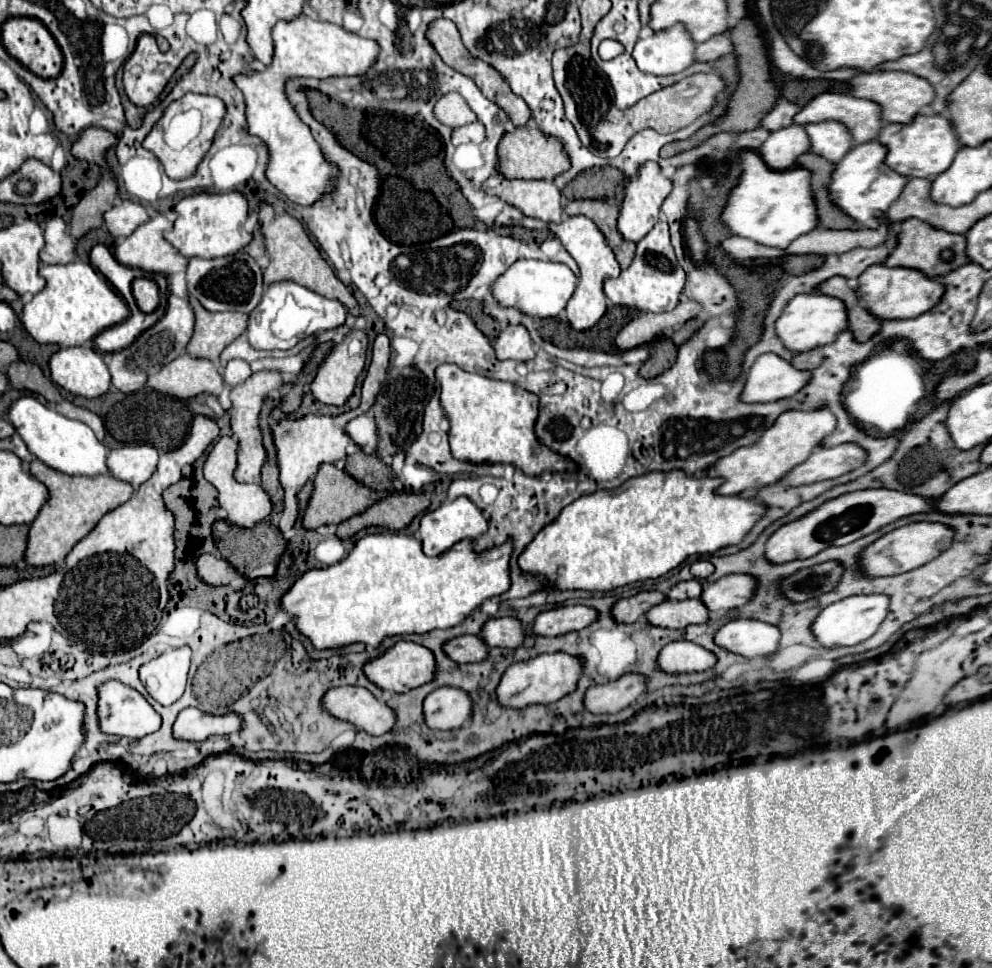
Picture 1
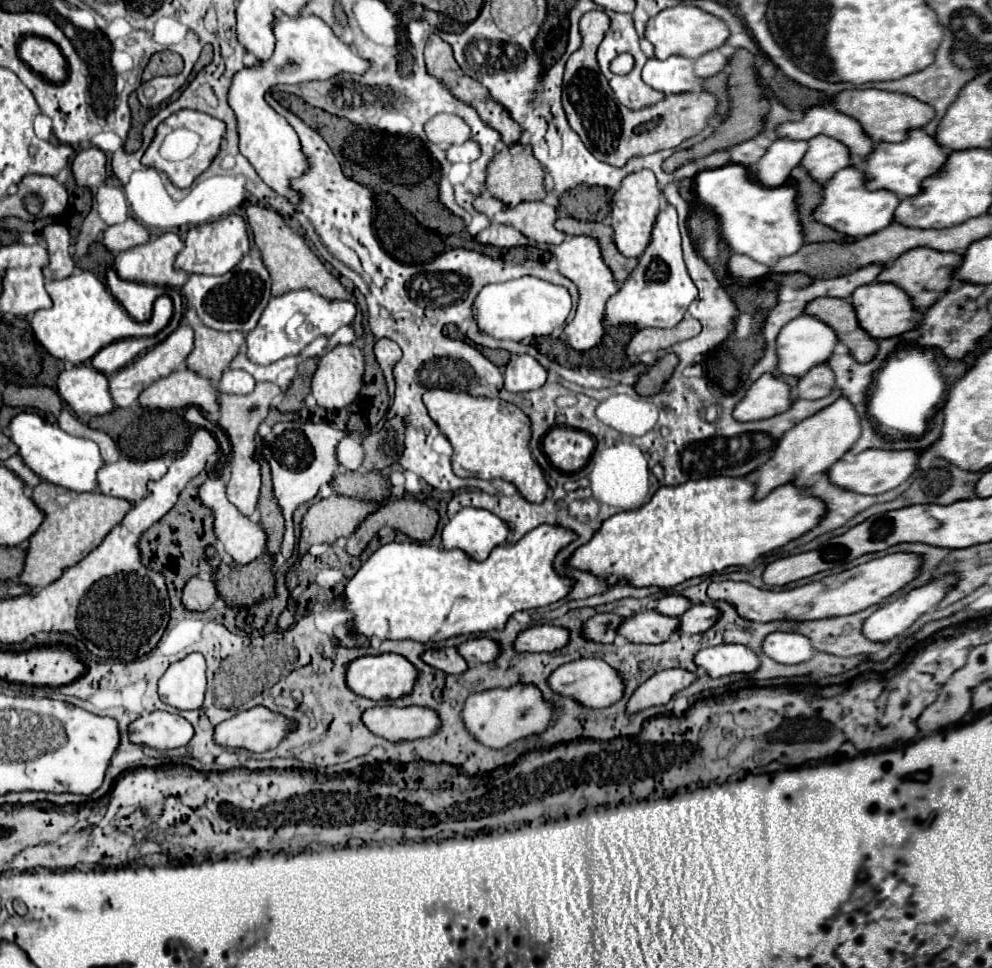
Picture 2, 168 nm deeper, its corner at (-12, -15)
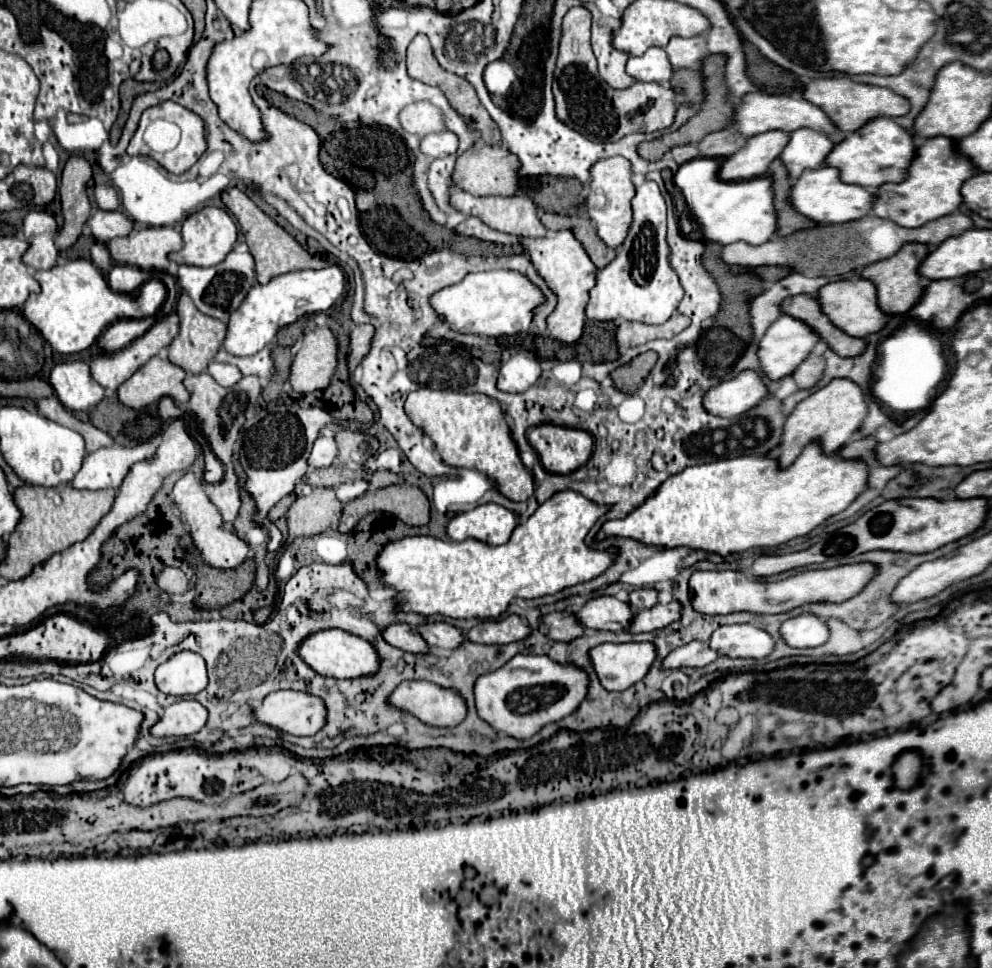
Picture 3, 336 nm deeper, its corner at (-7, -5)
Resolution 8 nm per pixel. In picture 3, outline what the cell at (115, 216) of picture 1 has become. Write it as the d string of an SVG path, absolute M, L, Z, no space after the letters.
M96 210L90 218L88 218L88 228L92 230L92 236L98 240L98 242L108 242L116 236L122 236L122 234L130 234L132 230L132 222L128 220L126 214L118 212L118 210Z

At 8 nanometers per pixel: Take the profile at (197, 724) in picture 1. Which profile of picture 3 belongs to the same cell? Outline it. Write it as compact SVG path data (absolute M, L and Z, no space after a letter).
M278 690L264 698L260 706L254 706L254 714L260 722L278 728L294 736L314 736L326 726L326 704L322 698L296 692Z

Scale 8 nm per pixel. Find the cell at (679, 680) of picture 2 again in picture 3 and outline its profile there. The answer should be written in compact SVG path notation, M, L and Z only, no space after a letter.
M692 640L680 648L676 648L674 652L670 652L664 658L664 668L702 668L714 660L718 660L720 654L708 646L708 642L700 642L700 640Z

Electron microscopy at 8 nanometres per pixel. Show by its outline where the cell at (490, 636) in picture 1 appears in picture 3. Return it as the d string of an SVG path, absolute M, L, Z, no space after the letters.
M446 622L420 624L416 630L428 642L428 646L438 646L438 648L446 648L446 650L454 650L454 646L460 646L464 640L460 630Z

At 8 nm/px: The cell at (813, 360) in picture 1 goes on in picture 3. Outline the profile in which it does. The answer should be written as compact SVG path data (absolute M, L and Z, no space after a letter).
M810 354L792 374L792 378L796 380L798 388L814 388L818 384L818 380L822 378L826 368L826 362L822 356L814 356Z

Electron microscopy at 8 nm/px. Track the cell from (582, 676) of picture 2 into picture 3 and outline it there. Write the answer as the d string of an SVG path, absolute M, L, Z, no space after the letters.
M654 642L600 644L590 650L598 678L606 690L626 690L642 680L656 660Z

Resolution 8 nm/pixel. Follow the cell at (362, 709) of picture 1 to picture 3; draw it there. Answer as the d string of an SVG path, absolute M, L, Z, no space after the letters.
M428 680L402 682L390 696L390 704L412 712L430 726L456 726L468 712L466 700L460 692Z

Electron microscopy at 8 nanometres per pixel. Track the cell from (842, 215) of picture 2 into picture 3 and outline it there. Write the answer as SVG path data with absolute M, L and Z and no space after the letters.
M824 166L820 170L804 170L802 176L792 182L788 200L802 216L820 224L832 224L866 216L870 212L870 202L874 202L874 194L864 190L862 186L844 184L838 178L838 170L834 170L832 166Z

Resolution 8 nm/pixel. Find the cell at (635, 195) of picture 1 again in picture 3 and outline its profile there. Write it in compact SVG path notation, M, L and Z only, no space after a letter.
M612 156L598 160L590 166L590 194L586 196L586 214L596 224L596 232L600 240L608 248L622 246L622 238L626 238L626 230L632 222L630 200L634 198L634 184L630 180L630 162L622 156Z

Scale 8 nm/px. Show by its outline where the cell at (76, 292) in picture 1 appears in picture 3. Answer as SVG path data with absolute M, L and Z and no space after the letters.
M72 260L64 266L34 272L34 278L42 290L26 300L23 315L60 354L78 354L90 348L104 334L108 324L118 318L146 318L156 314L166 296L166 288L160 280L144 282L134 294L114 292L90 260Z

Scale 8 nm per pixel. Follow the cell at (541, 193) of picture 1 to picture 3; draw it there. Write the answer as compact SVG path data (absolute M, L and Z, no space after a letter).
M452 190L450 206L454 206L458 212L462 212L466 216L480 218L486 226L490 226L492 230L498 230L498 232L506 232L506 234L514 234L514 236L532 236L532 238L542 238L546 234L546 228L538 220L534 202L526 194L500 198L500 196L474 196L474 194L466 194L464 190Z

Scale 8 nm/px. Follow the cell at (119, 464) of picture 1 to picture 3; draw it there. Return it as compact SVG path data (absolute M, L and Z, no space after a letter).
M142 442L136 446L106 446L92 454L88 454L82 462L82 468L72 478L72 486L78 490L102 490L102 488L118 488L122 484L122 478L126 476L126 470L134 462L140 462L142 458L150 458L154 454L156 446L154 442Z

